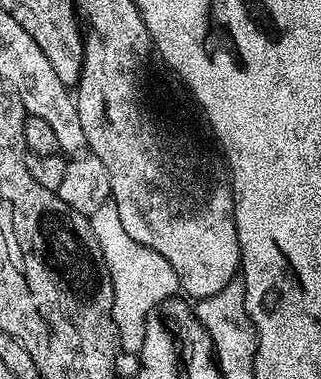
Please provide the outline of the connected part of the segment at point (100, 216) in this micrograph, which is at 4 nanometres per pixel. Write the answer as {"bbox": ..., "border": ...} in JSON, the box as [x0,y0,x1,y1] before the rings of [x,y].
{"bbox":[90,200,180,355],"border":[[[109,200],[101,204],[101,208],[90,215],[90,220],[93,236],[97,236],[97,244],[113,284],[113,320],[119,333],[119,349],[124,355],[138,355],[141,344],[145,344],[145,324],[149,316],[162,302],[180,293],[179,277],[177,272],[173,272],[173,264],[169,264],[161,252],[153,252],[153,248],[145,248],[145,244],[137,244],[137,240],[125,232],[114,202]]]}

